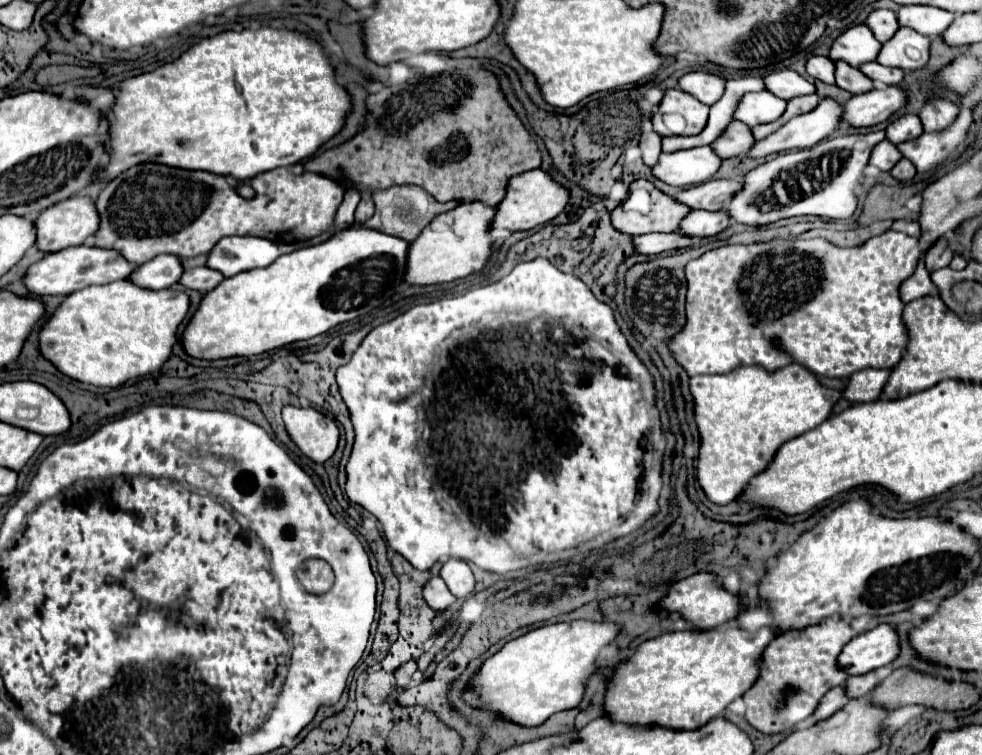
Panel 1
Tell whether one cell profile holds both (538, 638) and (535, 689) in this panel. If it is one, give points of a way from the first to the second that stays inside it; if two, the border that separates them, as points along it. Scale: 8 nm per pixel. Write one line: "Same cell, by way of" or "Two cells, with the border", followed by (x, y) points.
Same cell, by way of (527, 648)

